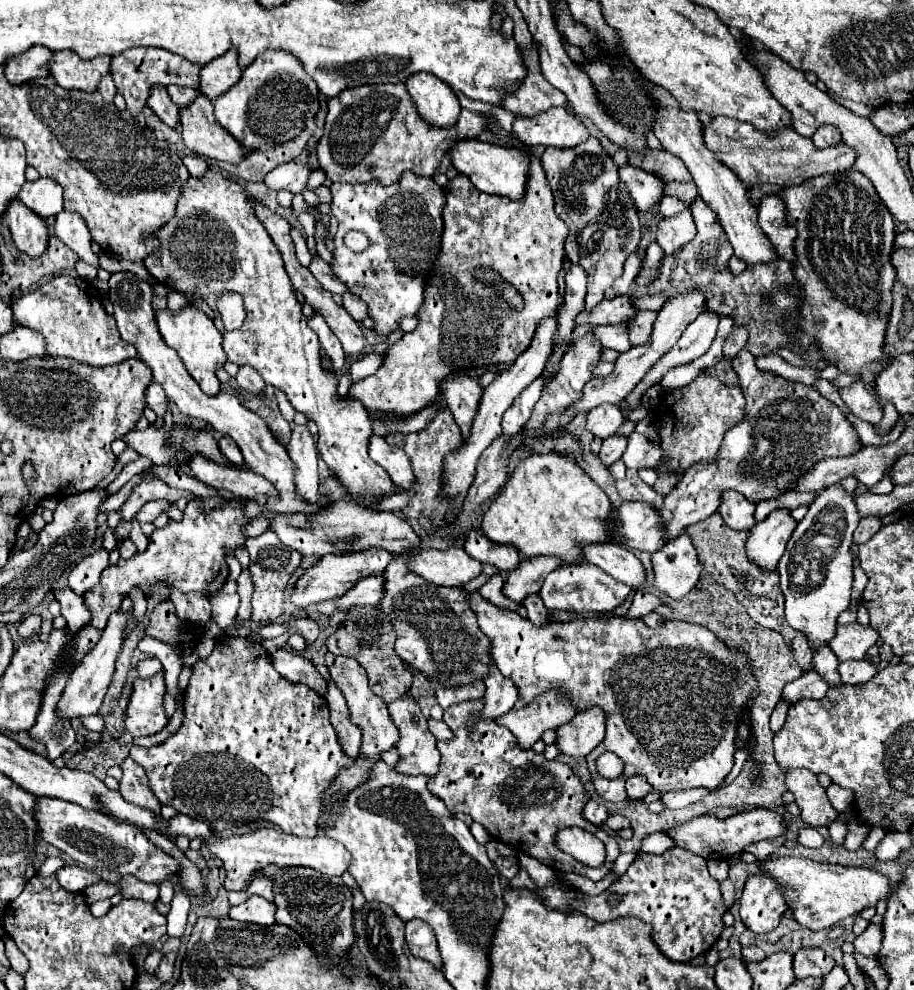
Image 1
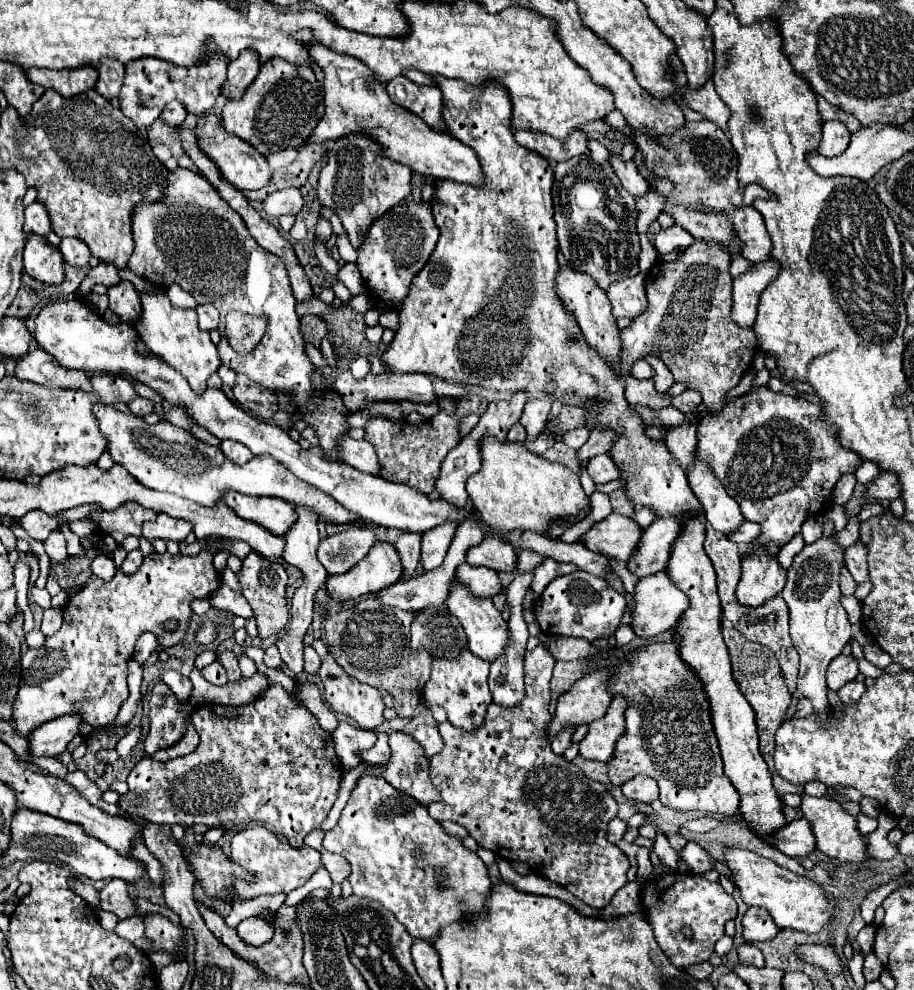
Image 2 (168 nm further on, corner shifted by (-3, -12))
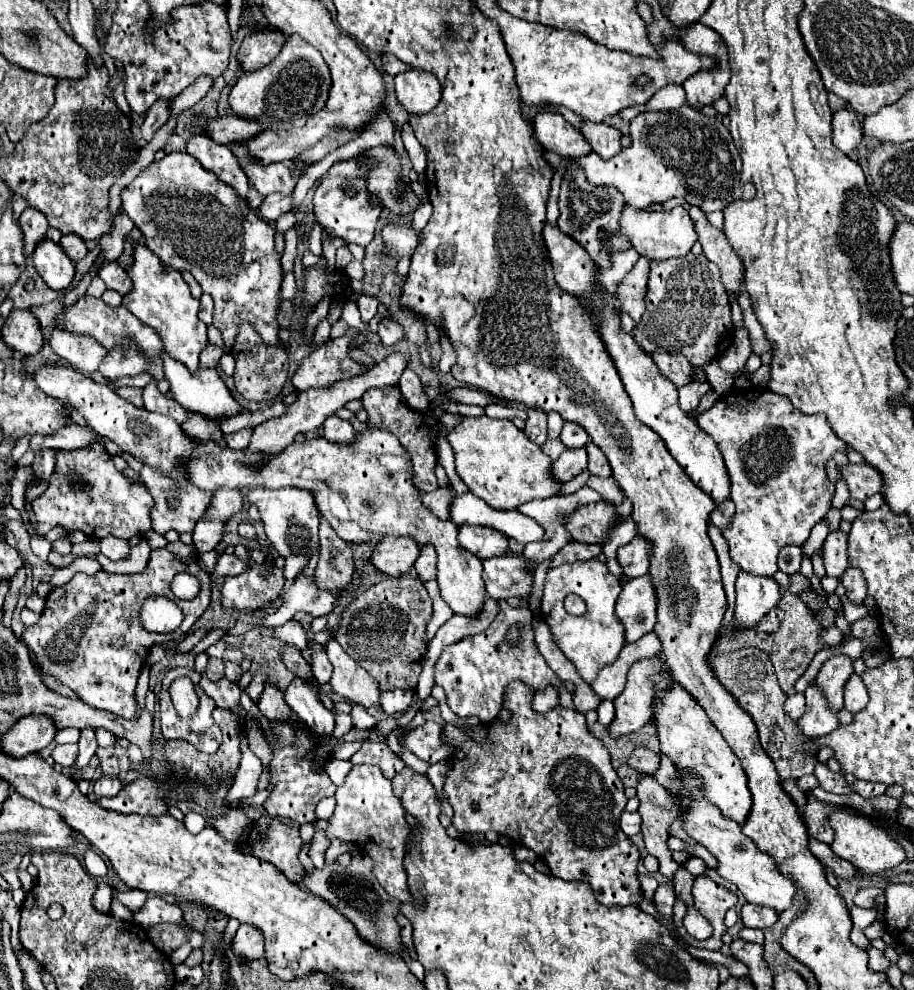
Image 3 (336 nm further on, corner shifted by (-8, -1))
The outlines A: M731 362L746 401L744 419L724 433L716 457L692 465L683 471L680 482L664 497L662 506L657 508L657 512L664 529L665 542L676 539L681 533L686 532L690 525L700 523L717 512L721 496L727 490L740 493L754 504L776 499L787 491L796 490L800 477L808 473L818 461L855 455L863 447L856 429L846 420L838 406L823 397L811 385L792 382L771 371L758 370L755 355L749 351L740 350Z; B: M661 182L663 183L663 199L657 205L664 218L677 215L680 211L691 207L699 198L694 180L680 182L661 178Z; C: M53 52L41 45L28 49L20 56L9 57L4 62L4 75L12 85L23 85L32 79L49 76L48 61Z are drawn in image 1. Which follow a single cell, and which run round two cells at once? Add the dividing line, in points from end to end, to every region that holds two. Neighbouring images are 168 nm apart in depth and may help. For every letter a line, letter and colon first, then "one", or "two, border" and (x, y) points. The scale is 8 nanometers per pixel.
A: one
B: two, border (663, 196), (675, 196), (686, 207)
C: one

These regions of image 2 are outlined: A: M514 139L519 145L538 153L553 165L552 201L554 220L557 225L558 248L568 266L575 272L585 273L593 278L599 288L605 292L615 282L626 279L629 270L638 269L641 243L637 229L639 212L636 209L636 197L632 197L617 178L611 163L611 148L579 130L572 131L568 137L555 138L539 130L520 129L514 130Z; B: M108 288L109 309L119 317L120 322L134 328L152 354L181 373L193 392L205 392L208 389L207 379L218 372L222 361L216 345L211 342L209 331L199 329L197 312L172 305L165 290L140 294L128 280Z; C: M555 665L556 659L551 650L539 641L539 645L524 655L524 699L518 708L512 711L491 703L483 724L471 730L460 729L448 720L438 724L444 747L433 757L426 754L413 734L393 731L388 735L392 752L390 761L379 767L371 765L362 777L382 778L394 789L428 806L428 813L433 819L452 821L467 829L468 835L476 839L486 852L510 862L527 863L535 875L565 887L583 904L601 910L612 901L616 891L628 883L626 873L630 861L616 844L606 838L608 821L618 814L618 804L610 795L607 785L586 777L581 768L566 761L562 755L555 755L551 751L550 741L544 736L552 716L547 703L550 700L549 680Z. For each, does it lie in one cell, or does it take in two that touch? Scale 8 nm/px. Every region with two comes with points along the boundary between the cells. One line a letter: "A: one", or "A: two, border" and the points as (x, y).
A: two, border (590, 137), (587, 144), (588, 151), (585, 154), (556, 162), (553, 165)
B: two, border (140, 294), (141, 312), (135, 323), (135, 328)
C: two, border (430, 757), (430, 779), (439, 791), (439, 798), (433, 800), (428, 806)

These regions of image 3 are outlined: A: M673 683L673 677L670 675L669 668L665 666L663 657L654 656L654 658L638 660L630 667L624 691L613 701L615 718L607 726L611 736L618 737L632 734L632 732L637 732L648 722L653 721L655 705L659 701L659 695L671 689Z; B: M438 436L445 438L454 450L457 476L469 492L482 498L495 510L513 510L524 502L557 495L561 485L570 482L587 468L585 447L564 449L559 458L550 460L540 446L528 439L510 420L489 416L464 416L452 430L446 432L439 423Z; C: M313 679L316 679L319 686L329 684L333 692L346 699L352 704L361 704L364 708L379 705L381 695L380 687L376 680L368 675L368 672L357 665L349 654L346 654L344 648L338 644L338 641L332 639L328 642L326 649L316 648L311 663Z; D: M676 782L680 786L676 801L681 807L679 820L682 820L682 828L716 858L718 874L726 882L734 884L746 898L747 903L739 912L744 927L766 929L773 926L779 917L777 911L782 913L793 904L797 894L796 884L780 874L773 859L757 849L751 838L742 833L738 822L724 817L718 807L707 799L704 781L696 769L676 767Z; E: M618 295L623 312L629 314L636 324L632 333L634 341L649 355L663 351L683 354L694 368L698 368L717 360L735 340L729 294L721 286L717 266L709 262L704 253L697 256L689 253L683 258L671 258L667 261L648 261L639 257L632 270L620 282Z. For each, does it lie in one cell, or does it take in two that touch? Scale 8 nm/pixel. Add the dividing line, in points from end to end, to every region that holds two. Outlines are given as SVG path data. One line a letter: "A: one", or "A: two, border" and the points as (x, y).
A: one
B: two, border (552, 461), (548, 466), (548, 474), (560, 485)
C: two, border (325, 649), (327, 659), (332, 666), (329, 683)
D: two, border (747, 903), (765, 905), (777, 910)
E: two, border (650, 261), (646, 289), (643, 295), (644, 311), (636, 325)

